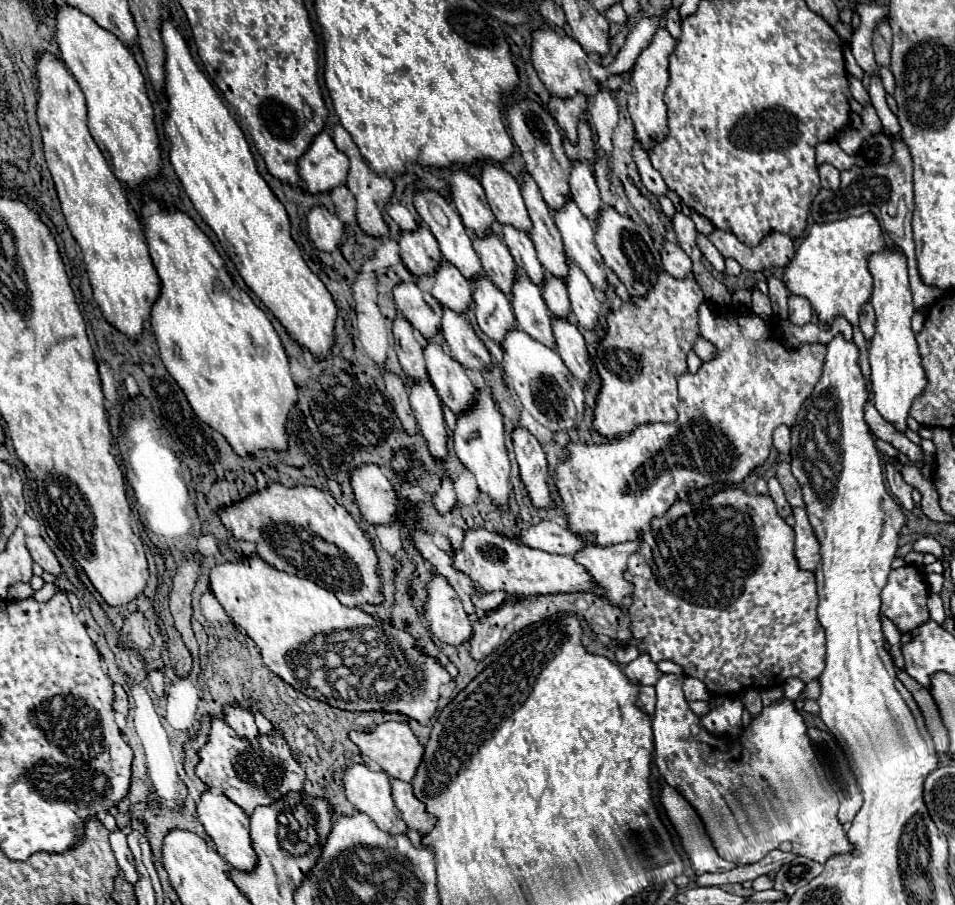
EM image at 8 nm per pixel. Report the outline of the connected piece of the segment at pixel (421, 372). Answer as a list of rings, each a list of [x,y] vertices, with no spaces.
[[[398,316],[394,320],[394,340],[396,340],[396,354],[400,358],[404,374],[414,382],[428,380],[422,342],[416,338],[412,324],[404,316]]]

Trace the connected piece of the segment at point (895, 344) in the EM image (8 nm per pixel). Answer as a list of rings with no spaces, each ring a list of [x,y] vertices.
[[[890,248],[870,256],[870,272],[874,276],[874,294],[870,304],[876,312],[876,334],[870,342],[870,382],[874,392],[874,406],[898,432],[906,432],[908,412],[916,396],[926,388],[926,372],[922,368],[922,358],[918,344],[910,326],[914,314],[906,258]]]

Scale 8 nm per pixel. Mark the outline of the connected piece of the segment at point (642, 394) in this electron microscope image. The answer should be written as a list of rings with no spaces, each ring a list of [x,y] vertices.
[[[662,270],[646,298],[622,302],[620,310],[608,314],[608,332],[596,356],[602,388],[596,400],[594,428],[602,436],[626,436],[646,422],[676,422],[676,382],[688,370],[686,354],[700,336],[698,306],[702,300],[704,294],[694,276],[678,280]]]

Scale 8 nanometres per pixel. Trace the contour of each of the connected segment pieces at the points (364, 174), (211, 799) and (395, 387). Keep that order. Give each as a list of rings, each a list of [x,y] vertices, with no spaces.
[[[336,124],[334,126],[334,144],[338,146],[338,150],[342,150],[348,158],[350,158],[350,174],[348,174],[348,182],[346,186],[350,188],[350,192],[354,194],[356,198],[356,220],[358,220],[358,226],[364,230],[364,234],[368,236],[374,236],[374,238],[380,238],[380,236],[386,236],[388,234],[388,224],[384,222],[384,206],[388,204],[392,192],[394,192],[394,184],[390,178],[386,176],[376,176],[374,170],[366,164],[366,160],[362,158],[358,146],[354,144],[352,136],[342,128],[342,124]]]
[[[206,790],[198,804],[198,818],[204,824],[210,838],[214,840],[218,854],[224,856],[236,870],[252,872],[256,868],[256,852],[252,848],[252,838],[250,838],[250,816],[240,806],[236,806],[220,792]]]
[[[382,370],[384,374],[384,382],[386,382],[386,390],[388,394],[392,396],[392,406],[394,406],[394,412],[396,416],[400,418],[402,426],[404,426],[404,432],[408,436],[414,436],[418,434],[418,426],[416,426],[416,420],[412,416],[412,410],[410,410],[410,404],[408,404],[408,388],[402,384],[402,380],[388,372],[388,370]]]

